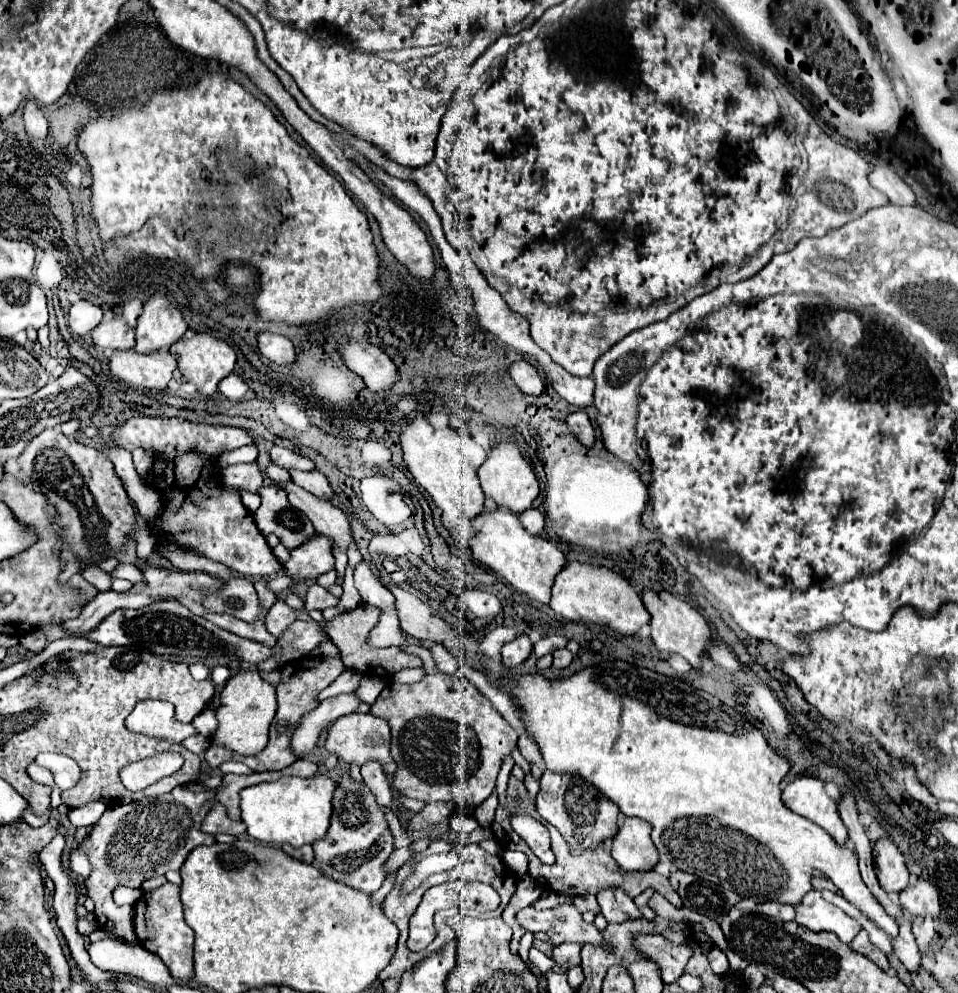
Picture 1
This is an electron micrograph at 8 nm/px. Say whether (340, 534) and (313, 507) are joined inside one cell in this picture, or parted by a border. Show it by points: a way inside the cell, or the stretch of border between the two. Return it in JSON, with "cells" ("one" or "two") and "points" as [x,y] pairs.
{"cells":"one","points":[[332,525]]}

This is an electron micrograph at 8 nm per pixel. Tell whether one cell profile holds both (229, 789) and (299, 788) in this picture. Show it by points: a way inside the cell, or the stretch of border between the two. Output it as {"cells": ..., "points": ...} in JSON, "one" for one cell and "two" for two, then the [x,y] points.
{"cells":"two","points":[[240,820],[240,792],[243,789],[258,785],[259,783],[273,782],[284,776],[309,778],[316,776],[320,772]]}

